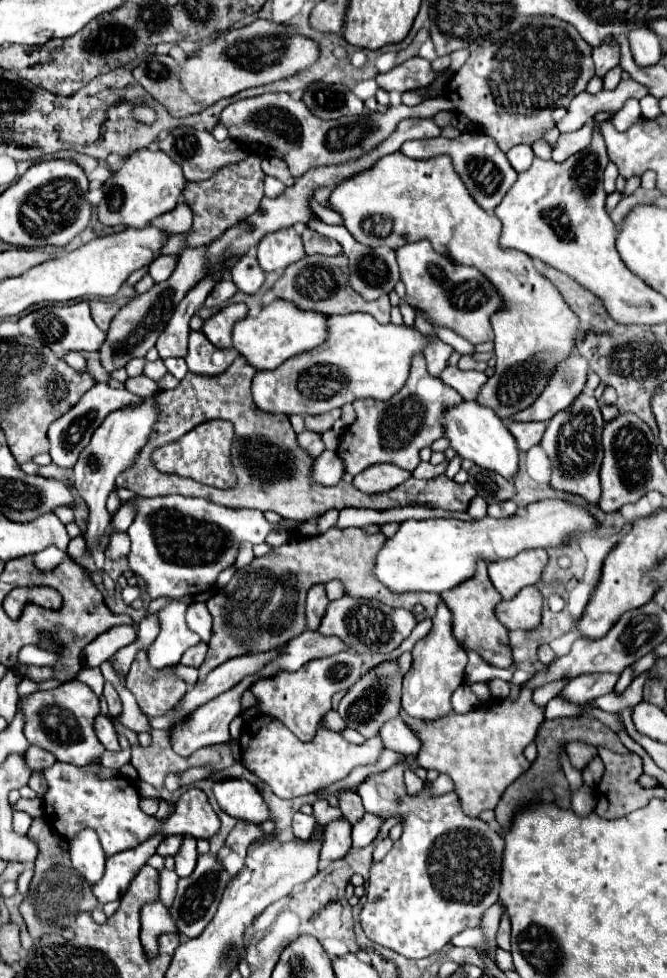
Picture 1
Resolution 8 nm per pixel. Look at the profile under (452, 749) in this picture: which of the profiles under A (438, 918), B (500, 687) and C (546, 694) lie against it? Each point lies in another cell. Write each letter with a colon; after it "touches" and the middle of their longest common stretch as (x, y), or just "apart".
A: touches (461, 806)
B: touches (501, 699)
C: touches (535, 702)

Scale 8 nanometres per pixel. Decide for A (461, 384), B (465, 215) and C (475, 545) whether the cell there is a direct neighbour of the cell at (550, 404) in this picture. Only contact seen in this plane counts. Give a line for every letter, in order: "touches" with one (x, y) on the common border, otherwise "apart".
A: apart
B: touches (543, 387)
C: apart

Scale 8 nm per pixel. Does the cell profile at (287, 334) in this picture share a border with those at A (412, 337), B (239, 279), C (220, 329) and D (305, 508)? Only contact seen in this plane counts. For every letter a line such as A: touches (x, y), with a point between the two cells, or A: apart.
A: touches (300, 352)
B: apart
C: touches (232, 330)
D: touches (248, 362)

